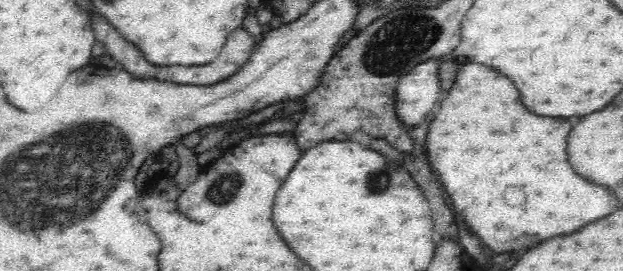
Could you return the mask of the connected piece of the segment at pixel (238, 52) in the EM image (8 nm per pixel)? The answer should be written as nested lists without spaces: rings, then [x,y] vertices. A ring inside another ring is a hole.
[[[242,27],[228,36],[219,56],[210,63],[192,67],[171,66],[163,71],[165,80],[178,85],[211,86],[239,72],[256,46],[253,36]]]

